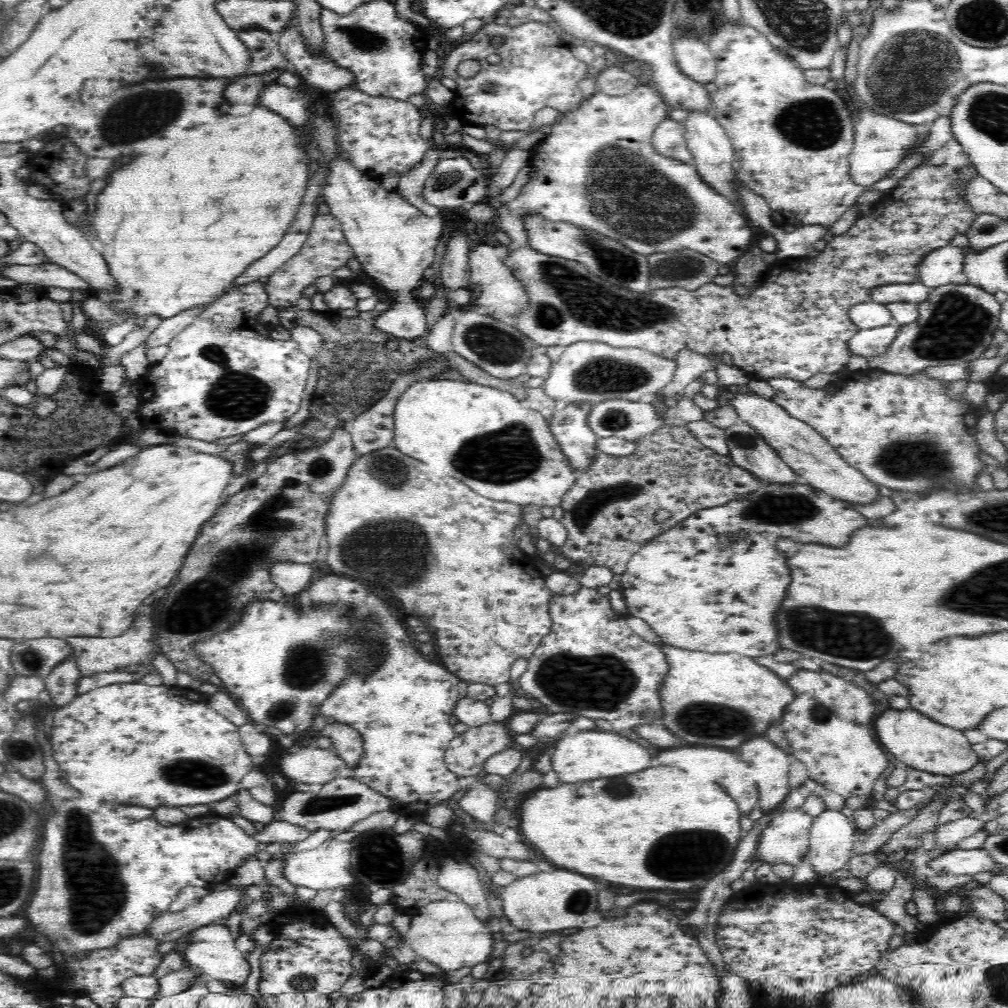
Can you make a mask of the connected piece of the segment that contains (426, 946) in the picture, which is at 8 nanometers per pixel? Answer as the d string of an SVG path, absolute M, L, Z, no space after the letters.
M460 900L434 901L412 913L410 928L404 938L418 956L438 965L445 972L488 963L495 947L486 922L476 918L472 907Z

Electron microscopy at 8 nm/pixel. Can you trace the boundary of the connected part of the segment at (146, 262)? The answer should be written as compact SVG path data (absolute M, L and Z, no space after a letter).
M258 106L254 108L248 116L222 116L218 118L216 124L202 124L196 128L184 128L182 126L170 126L168 130L164 130L164 134L156 140L160 142L160 146L156 146L154 154L137 154L136 160L132 160L128 166L120 168L114 172L114 176L110 176L108 186L97 194L98 208L95 208L94 224L92 227L98 234L98 240L102 242L102 256L108 262L110 274L116 280L118 288L111 293L98 291L96 299L106 303L110 309L125 316L134 316L134 318L144 318L144 316L160 316L164 318L172 318L188 308L196 308L196 306L208 306L212 304L216 298L224 296L234 280L258 258L262 258L264 254L268 254L280 240L282 236L288 232L290 224L296 218L298 206L306 194L306 186L310 180L310 168L308 164L308 154L304 152L304 140L296 136L296 132L290 128L290 124L280 118L278 114L274 114L272 110Z

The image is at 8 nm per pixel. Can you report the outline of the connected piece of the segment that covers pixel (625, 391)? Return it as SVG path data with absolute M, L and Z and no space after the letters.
M580 341L565 346L542 389L562 404L590 402L596 404L612 399L648 400L668 382L672 382L675 361L639 348L618 348L604 342Z

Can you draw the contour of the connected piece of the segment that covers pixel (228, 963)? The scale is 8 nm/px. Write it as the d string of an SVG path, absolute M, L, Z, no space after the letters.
M223 922L201 926L195 928L189 934L190 942L183 955L189 966L208 974L214 980L221 980L225 984L234 984L241 987L250 974L250 965L246 960L245 953L234 947L235 939L230 928Z

